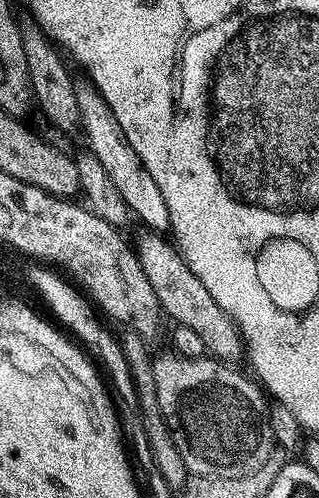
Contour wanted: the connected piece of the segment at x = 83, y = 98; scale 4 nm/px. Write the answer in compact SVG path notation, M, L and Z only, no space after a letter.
M90 84L80 85L77 89L77 104L81 108L82 133L87 133L87 140L91 144L89 153L101 162L102 167L108 172L109 177L117 184L117 189L121 192L122 199L128 205L130 213L140 218L147 230L151 232L167 232L172 229L169 208L165 204L165 196L161 196L161 188L157 188L157 180L149 176L149 168L137 156L131 141L125 136L121 124L117 124L117 116L105 104L105 100L99 95L98 90Z

